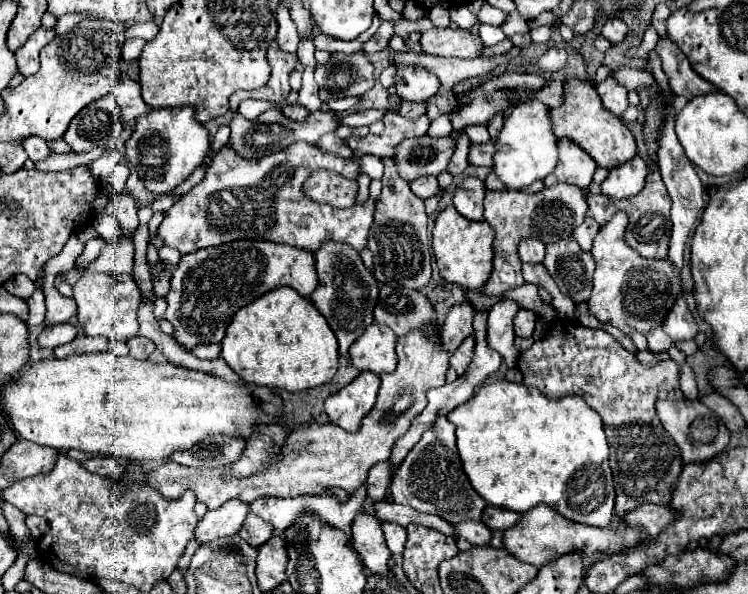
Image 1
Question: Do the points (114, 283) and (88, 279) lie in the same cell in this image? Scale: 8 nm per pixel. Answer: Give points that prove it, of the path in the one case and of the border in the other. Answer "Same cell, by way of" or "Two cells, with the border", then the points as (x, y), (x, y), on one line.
Same cell, by way of (101, 281)

